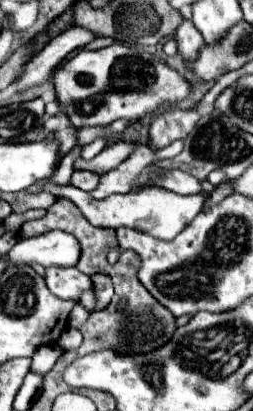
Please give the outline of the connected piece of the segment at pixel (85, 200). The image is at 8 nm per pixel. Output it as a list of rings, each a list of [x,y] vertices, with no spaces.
[[[52,179],[38,181],[26,191],[29,193],[57,192],[56,196],[70,199],[74,205],[78,205],[86,219],[96,219],[96,227],[102,227],[102,229],[132,227],[132,229],[150,233],[158,239],[174,239],[194,219],[194,215],[198,215],[198,211],[202,209],[202,203],[204,203],[202,193],[198,193],[198,195],[178,195],[178,193],[172,193],[168,189],[162,189],[162,187],[144,187],[144,189],[138,189],[138,191],[130,191],[126,195],[110,195],[108,199],[94,201],[86,191],[80,191],[72,185],[64,187],[63,193],[61,187],[56,185]]]

